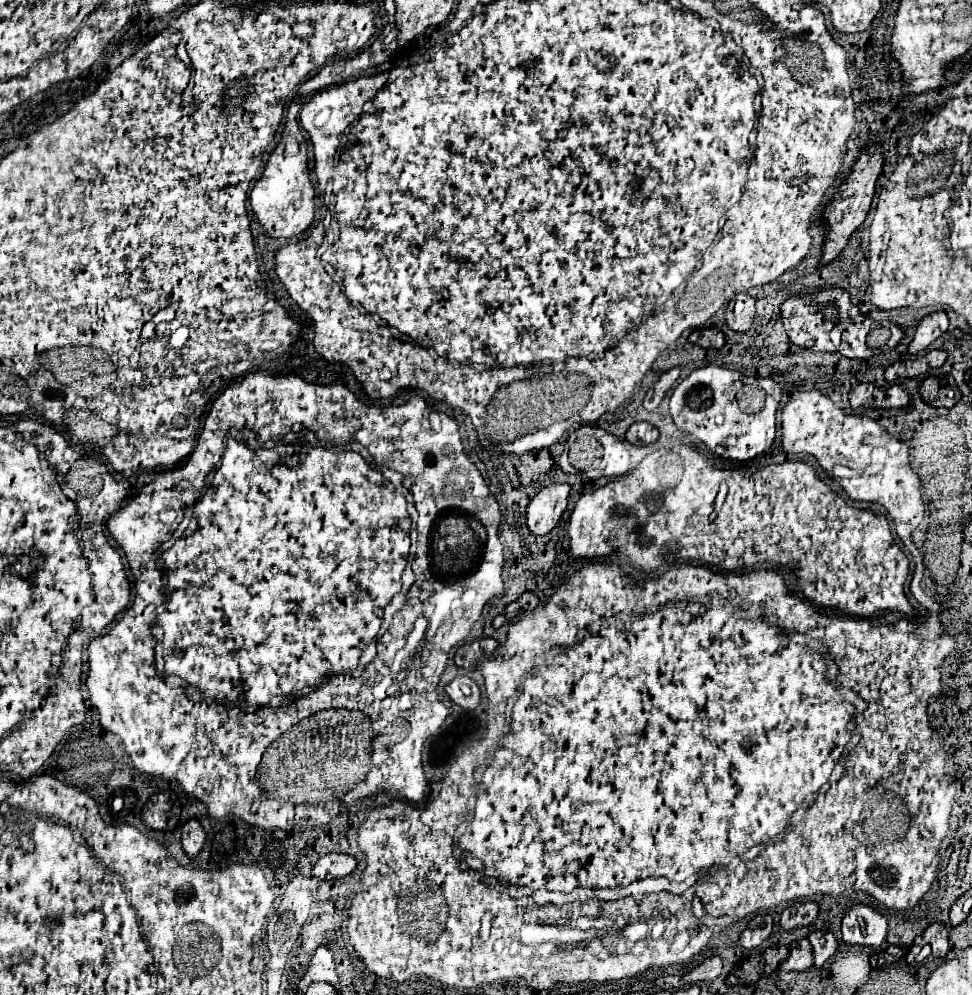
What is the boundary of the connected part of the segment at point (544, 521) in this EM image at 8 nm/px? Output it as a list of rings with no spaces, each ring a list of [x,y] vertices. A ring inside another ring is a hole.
[[[558,483],[542,487],[526,507],[526,525],[536,535],[550,533],[560,521],[568,503],[570,485]]]

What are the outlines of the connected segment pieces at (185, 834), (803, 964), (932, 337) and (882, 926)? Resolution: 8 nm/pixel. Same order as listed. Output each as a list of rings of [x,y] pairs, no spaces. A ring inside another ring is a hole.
[[[190,819],[184,823],[182,827],[182,847],[186,851],[188,857],[194,857],[200,853],[200,849],[204,847],[204,841],[206,841],[206,833],[200,825],[198,819]]]
[[[800,939],[798,943],[792,945],[790,949],[790,957],[786,957],[782,963],[780,963],[780,969],[782,971],[804,971],[808,967],[812,967],[812,949],[810,949],[810,943],[808,939]]]
[[[936,311],[926,315],[914,333],[914,339],[908,345],[908,353],[918,353],[926,349],[932,341],[936,341],[940,335],[944,335],[948,329],[948,315],[944,311]]]
[[[854,905],[842,919],[842,937],[852,945],[882,945],[888,923],[868,905]]]

